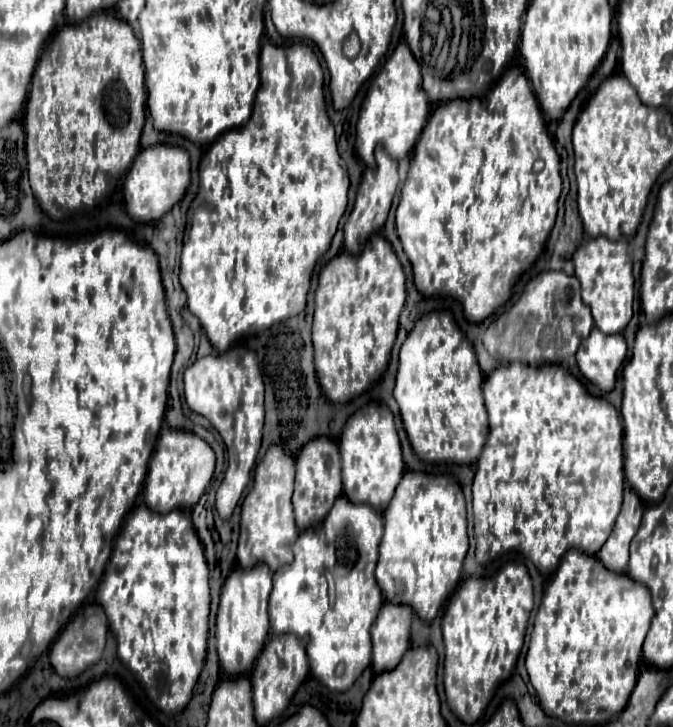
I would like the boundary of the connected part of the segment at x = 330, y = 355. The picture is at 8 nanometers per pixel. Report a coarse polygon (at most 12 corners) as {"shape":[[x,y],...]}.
{"shape":[[390,243],[338,253],[314,295],[332,403],[382,377],[406,301]]}

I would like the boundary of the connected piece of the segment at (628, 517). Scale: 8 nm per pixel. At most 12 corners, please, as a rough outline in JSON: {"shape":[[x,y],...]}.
{"shape":[[626,489],[622,511],[598,559],[626,571],[628,547],[640,527],[642,499]]}

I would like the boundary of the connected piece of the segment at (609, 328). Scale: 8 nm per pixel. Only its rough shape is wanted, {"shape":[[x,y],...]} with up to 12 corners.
{"shape":[[586,237],[572,255],[604,333],[632,317],[628,239]]}

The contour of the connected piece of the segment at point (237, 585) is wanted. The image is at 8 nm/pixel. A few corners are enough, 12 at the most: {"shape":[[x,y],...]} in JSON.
{"shape":[[272,573],[224,581],[216,649],[228,677],[248,673],[270,631]]}

